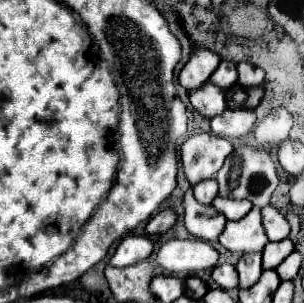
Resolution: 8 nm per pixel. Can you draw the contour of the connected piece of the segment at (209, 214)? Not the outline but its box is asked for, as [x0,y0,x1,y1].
[184,190,226,242]

